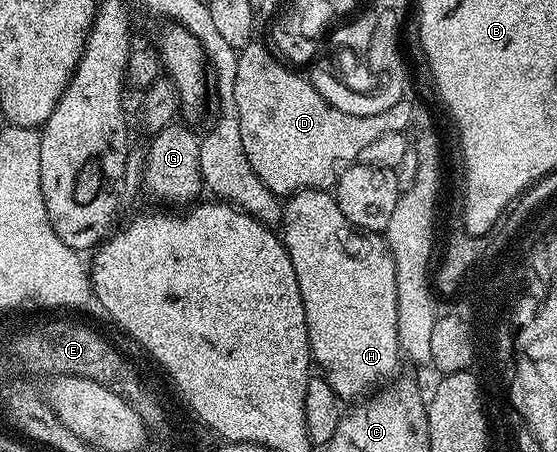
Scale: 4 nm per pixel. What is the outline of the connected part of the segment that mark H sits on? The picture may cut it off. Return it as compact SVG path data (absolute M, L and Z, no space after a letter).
M300 189L284 202L279 222L280 232L283 234L285 250L295 267L295 279L299 279L299 295L303 299L303 307L307 315L307 331L309 332L309 352L312 360L319 368L320 376L341 396L342 402L353 403L366 395L372 394L382 383L389 383L398 376L403 354L399 335L397 334L397 284L395 283L395 261L389 250L384 236L367 233L364 229L357 228L343 215L336 196L332 192L323 189Z

